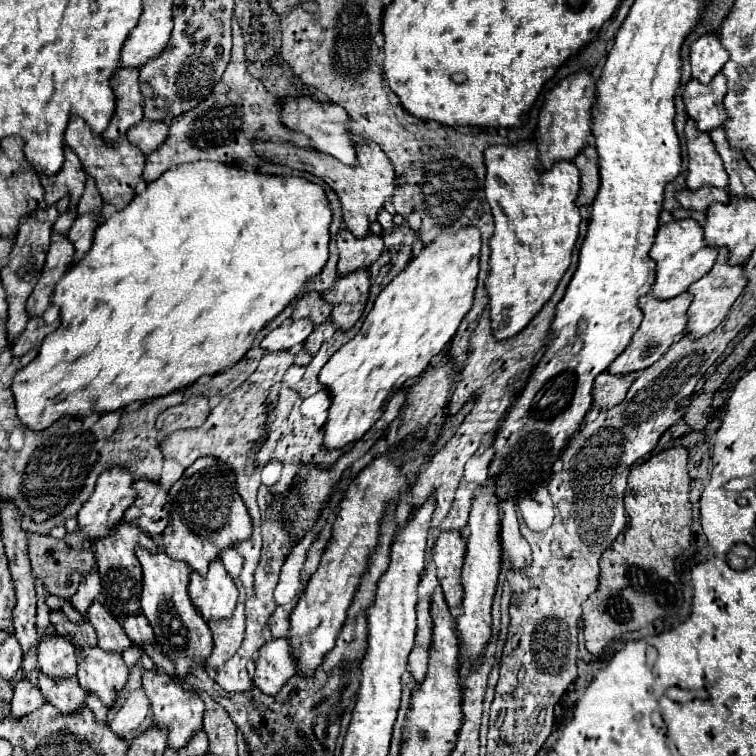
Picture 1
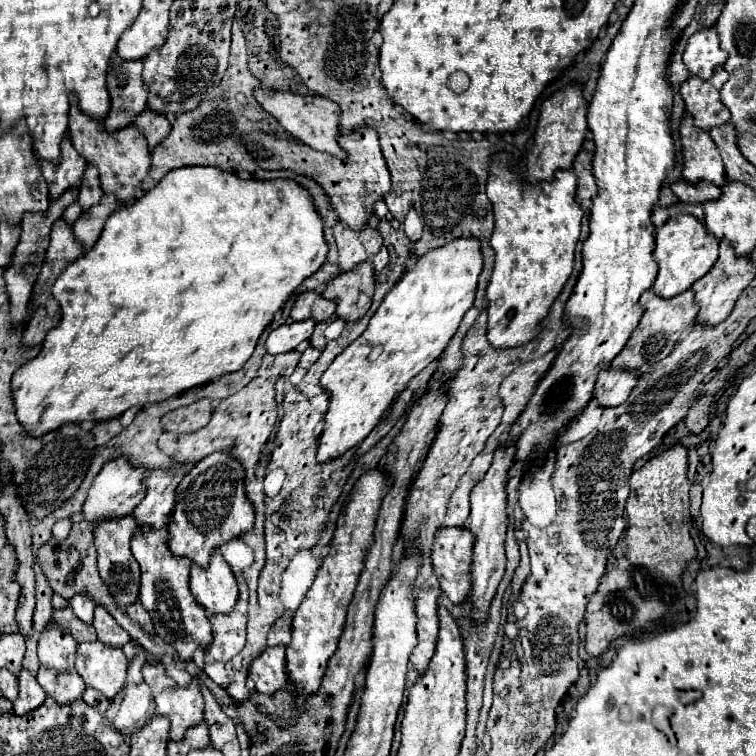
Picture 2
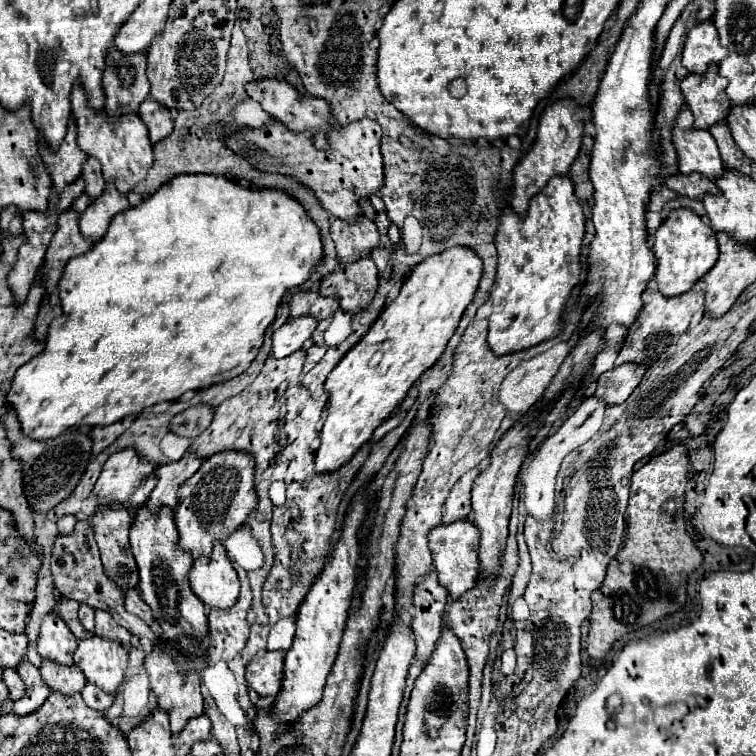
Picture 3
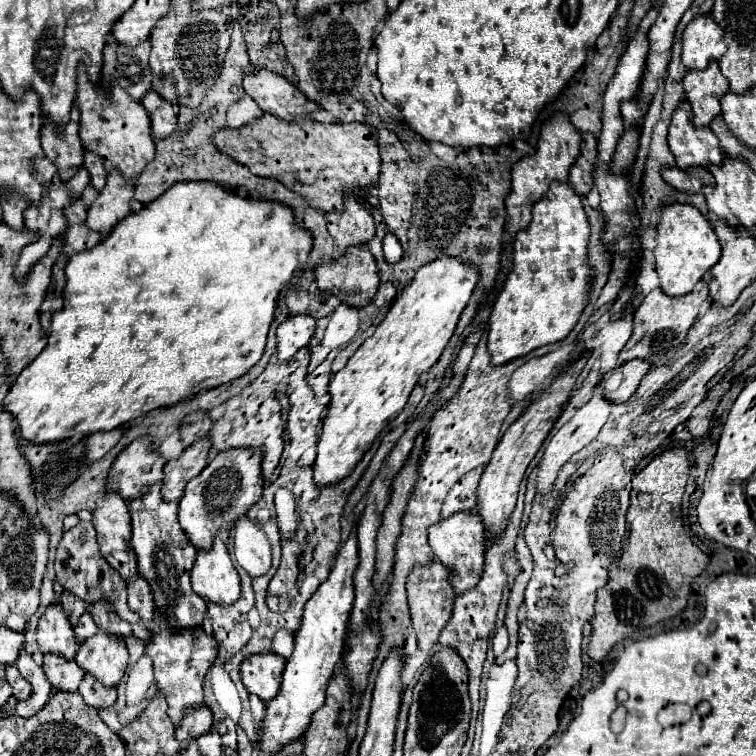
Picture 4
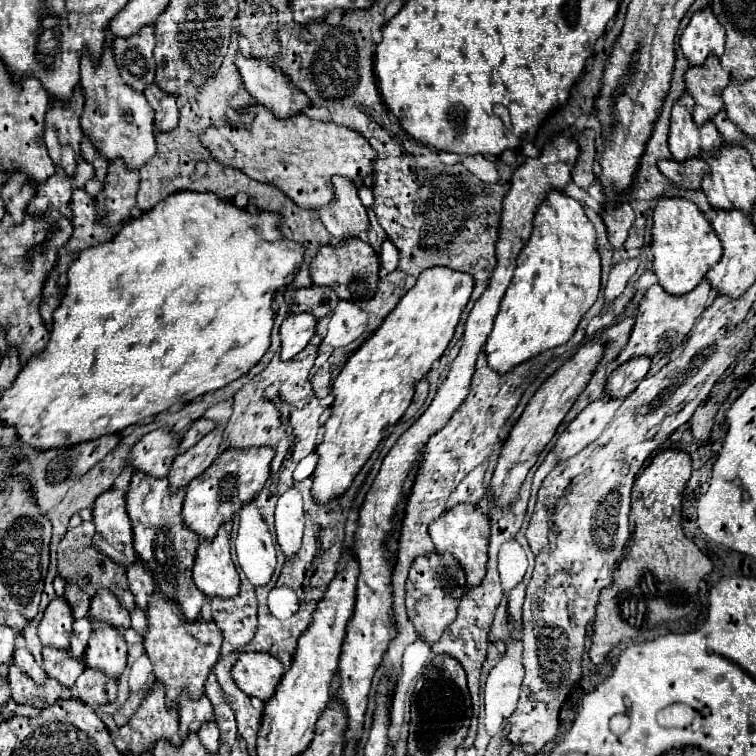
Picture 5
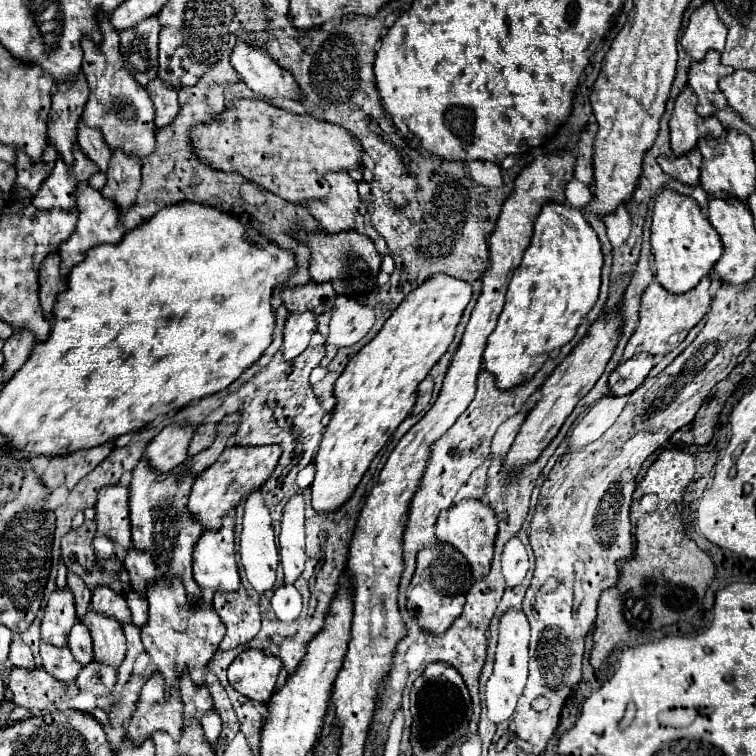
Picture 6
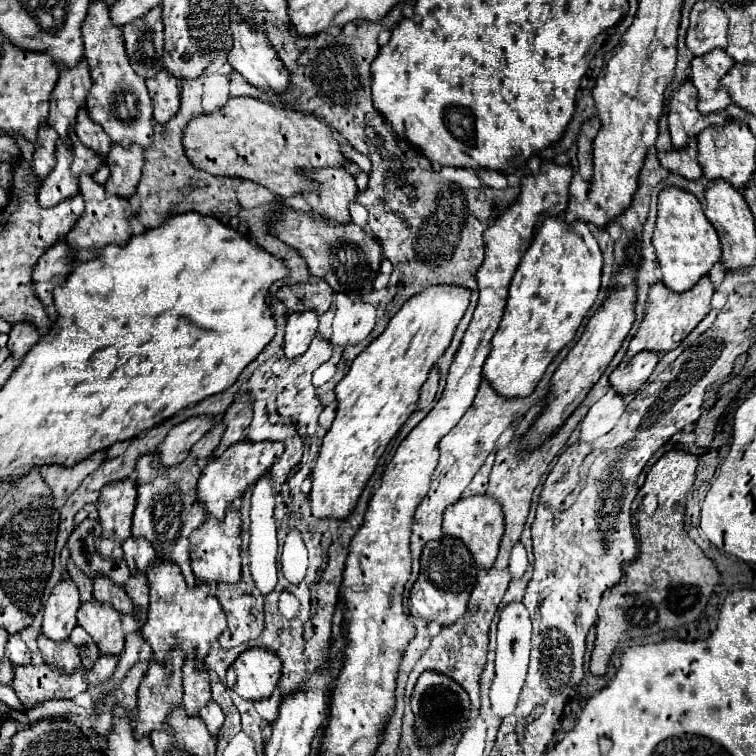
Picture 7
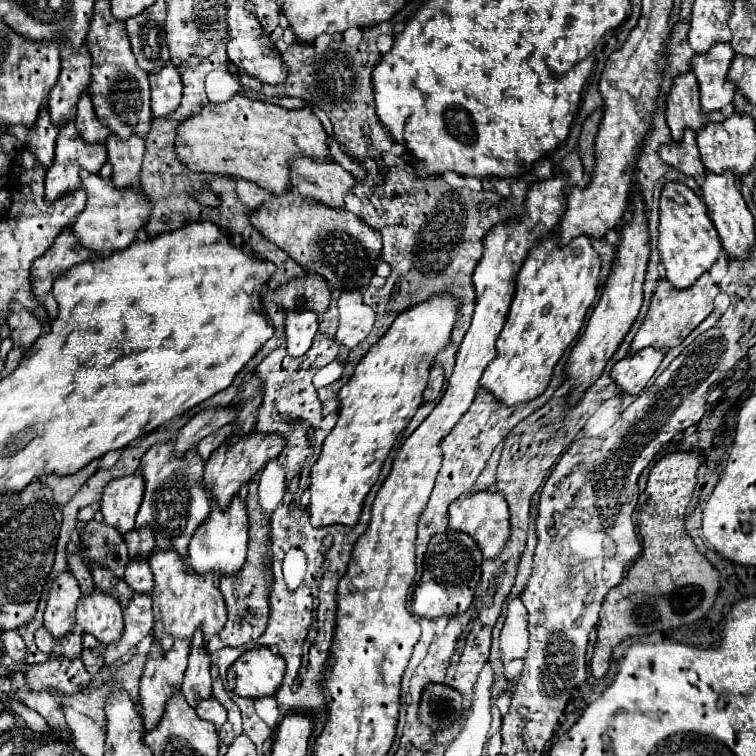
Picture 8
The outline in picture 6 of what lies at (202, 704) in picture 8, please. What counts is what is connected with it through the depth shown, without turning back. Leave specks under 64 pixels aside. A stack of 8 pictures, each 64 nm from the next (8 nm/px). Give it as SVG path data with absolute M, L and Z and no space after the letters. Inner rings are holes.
M210 712L210 714L206 714L206 716L200 720L200 724L202 724L202 728L204 728L204 736L206 736L208 744L212 744L212 748L214 748L216 742L218 742L220 726L222 726L220 716L218 716L216 712Z

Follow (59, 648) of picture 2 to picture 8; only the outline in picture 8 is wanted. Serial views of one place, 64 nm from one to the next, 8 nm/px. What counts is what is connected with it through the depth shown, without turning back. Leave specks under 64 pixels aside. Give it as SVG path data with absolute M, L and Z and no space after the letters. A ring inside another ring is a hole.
M62 572L54 580L44 610L44 628L52 632L52 636L66 636L74 628L80 596L78 582L70 572Z

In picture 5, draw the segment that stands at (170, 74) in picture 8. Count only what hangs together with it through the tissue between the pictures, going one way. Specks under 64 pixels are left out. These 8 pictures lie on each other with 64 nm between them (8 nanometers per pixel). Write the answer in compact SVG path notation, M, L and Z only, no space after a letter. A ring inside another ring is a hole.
M148 86L144 90L144 96L148 100L148 104L154 108L154 130L160 132L170 132L172 128L176 128L178 124L178 108L176 108L176 98L168 96L166 92L162 92L158 86Z

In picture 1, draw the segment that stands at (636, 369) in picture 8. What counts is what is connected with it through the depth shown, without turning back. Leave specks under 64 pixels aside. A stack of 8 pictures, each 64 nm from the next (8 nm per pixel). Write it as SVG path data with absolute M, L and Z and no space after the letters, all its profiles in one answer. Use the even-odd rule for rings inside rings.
M602 372L594 384L594 408L610 410L616 404L620 404L632 382L634 382L634 374L612 376L608 372Z

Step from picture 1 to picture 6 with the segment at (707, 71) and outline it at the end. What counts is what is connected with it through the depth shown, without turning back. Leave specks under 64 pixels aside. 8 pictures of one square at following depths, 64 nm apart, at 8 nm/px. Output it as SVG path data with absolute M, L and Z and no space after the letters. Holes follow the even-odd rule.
M704 2L694 10L690 22L682 34L682 48L694 62L704 60L708 50L722 52L726 42L726 26L718 20L718 14L710 2Z

